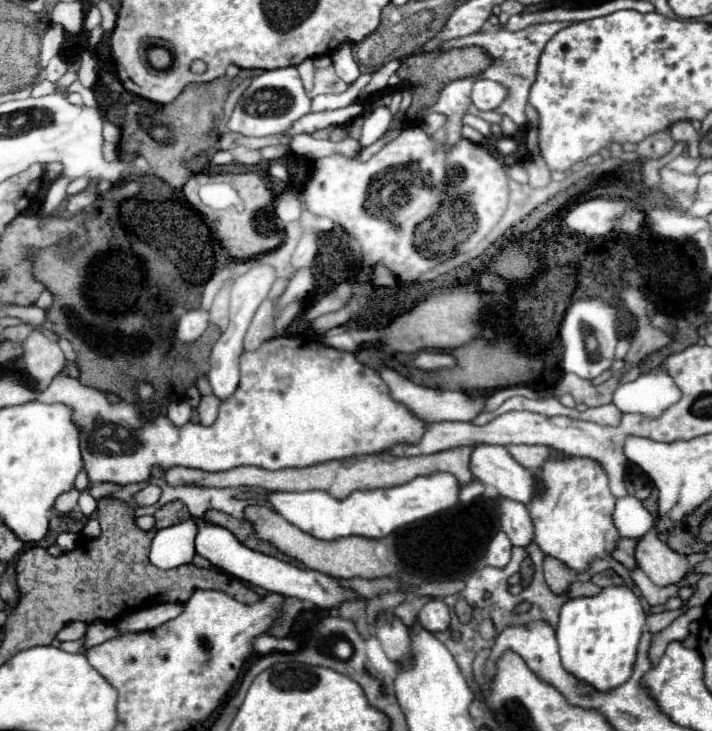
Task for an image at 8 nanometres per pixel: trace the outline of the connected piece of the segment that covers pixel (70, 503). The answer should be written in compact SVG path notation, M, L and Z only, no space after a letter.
M71 489L71 491L63 493L63 495L59 495L57 501L55 501L55 509L57 509L59 513L63 513L63 515L69 515L69 513L75 509L75 505L77 505L79 495L81 495L81 493L79 493L77 489Z

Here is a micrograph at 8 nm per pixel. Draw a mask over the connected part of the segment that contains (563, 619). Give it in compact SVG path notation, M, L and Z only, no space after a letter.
M627 585L603 587L593 597L569 599L559 613L557 641L563 667L579 681L593 685L597 691L619 687L631 677L637 645L645 625L645 611L639 597Z

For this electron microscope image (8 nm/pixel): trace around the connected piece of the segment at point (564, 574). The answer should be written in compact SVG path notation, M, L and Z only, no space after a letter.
M549 555L543 561L543 573L545 573L545 581L553 593L565 593L569 583L573 581L571 569L565 563L561 563L559 559L549 557Z

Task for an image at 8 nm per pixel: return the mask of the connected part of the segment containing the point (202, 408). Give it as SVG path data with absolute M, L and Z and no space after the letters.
M207 395L207 397L201 397L201 403L197 407L199 411L199 419L203 425L211 425L215 419L217 419L217 409L219 409L219 399L215 399L215 395Z

